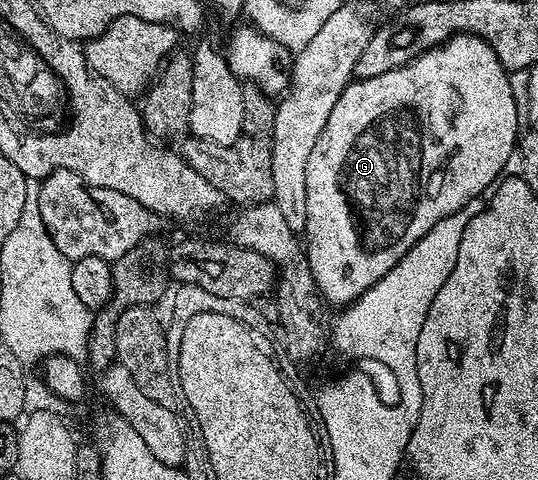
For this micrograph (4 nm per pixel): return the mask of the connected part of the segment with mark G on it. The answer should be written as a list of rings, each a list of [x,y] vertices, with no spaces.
[[[455,34],[441,46],[422,52],[404,67],[396,68],[378,77],[357,78],[349,83],[342,97],[338,97],[337,104],[331,110],[329,120],[326,121],[317,144],[311,150],[306,166],[306,225],[303,230],[303,234],[308,235],[306,258],[309,261],[310,273],[313,274],[316,289],[329,304],[355,303],[362,293],[366,293],[366,289],[370,289],[370,285],[386,277],[386,273],[390,273],[390,269],[394,269],[394,265],[398,265],[402,256],[419,239],[426,237],[426,233],[430,233],[430,229],[438,225],[438,221],[442,221],[450,213],[458,213],[462,208],[475,204],[475,199],[484,190],[487,192],[505,174],[504,166],[511,159],[513,162],[514,152],[518,147],[518,136],[522,131],[512,96],[514,84],[508,79],[511,79],[509,72],[505,71],[494,49],[485,39],[471,34]]]

